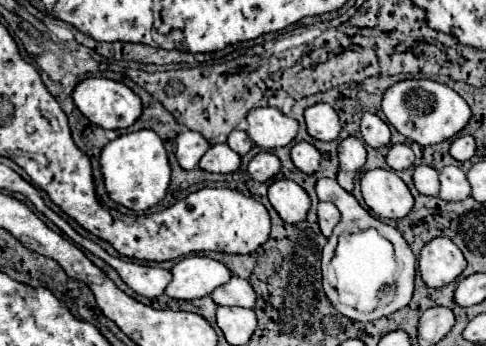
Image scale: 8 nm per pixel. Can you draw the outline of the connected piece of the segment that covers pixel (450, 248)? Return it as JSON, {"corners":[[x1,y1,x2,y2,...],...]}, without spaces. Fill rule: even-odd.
{"corners":[[434,238,420,252,420,276,426,286,442,288,454,282,466,268,464,254,450,238]]}

